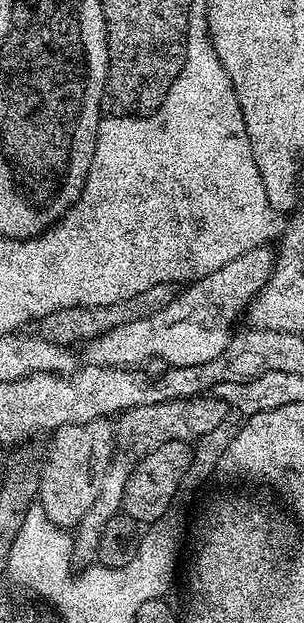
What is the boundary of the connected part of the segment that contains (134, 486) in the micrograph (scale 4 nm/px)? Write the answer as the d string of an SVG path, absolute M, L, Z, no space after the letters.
M174 440L157 446L134 462L125 483L122 515L133 518L140 526L155 524L161 517L172 511L175 495L181 492L184 478L192 471L192 445L185 440Z

